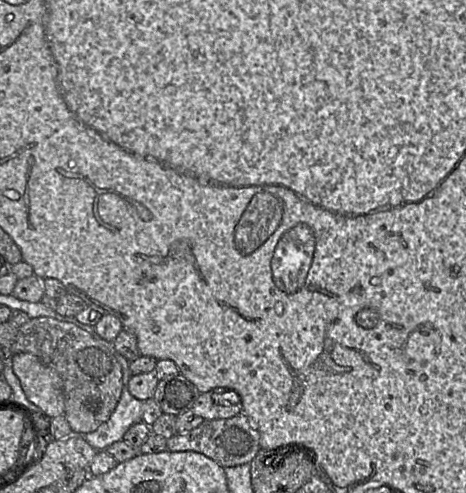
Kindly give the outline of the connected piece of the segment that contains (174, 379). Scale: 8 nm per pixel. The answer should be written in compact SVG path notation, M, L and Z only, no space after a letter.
M180 373L159 380L153 397L164 414L179 415L192 409L200 392Z

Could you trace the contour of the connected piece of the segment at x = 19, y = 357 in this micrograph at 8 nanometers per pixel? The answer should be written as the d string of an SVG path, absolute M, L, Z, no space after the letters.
M30 353L14 354L12 368L31 403L50 418L64 416L62 379L54 369Z

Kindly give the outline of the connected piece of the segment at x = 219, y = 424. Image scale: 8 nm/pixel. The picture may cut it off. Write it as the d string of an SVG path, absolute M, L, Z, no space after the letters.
M238 414L225 419L204 419L195 429L168 438L166 444L167 450L170 452L198 452L226 468L250 463L261 450L259 439L259 432L252 426L248 417Z

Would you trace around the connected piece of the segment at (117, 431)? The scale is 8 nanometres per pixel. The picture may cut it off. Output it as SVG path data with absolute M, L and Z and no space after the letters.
M124 387L110 418L95 431L81 436L96 450L105 450L112 443L121 441L126 431L141 420L142 401L133 397L127 387Z

